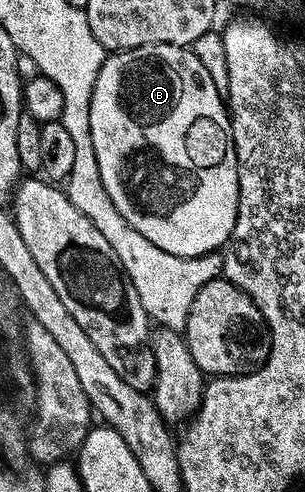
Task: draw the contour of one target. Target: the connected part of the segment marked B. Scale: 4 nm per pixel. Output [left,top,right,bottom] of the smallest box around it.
[89,44,239,258]

